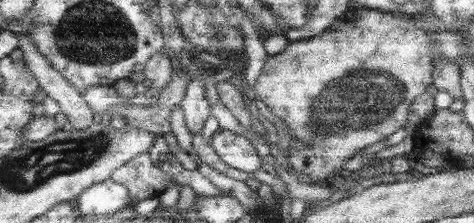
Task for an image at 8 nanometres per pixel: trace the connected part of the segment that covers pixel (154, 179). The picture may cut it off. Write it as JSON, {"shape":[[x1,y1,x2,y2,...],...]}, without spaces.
{"shape":[[148,151,121,164,111,172,110,179,128,189,132,205,142,199,159,196,175,182,152,162]]}

